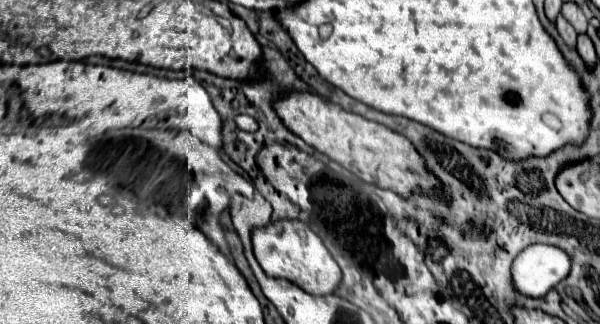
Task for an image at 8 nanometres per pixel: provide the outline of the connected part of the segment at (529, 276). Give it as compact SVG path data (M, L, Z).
M532 244L512 264L514 284L528 296L544 296L562 282L572 268L570 256L550 244Z

